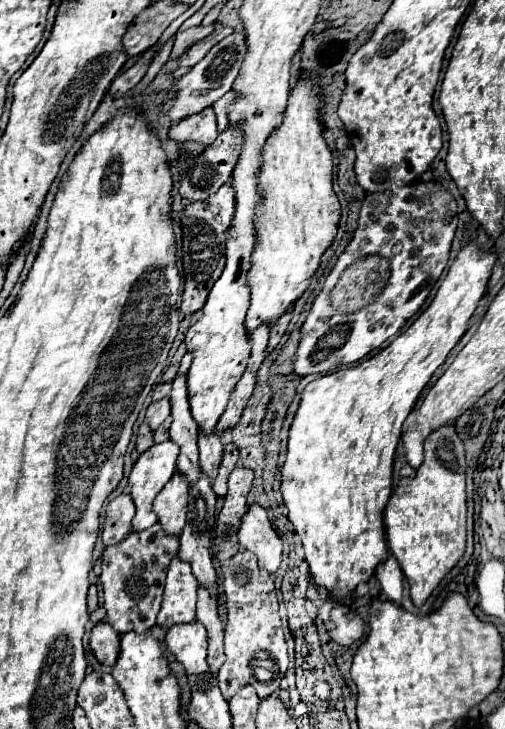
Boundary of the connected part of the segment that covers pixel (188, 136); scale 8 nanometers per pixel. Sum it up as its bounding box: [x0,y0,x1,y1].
[168,106,218,146]

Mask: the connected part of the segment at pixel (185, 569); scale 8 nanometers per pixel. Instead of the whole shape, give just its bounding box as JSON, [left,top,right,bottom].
[156,558,198,630]

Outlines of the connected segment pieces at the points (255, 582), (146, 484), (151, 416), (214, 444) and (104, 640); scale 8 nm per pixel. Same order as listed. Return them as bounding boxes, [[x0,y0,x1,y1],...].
[[218,552,288,698],[128,440,178,532],[146,396,170,430],[198,434,222,482],[90,622,120,668]]

